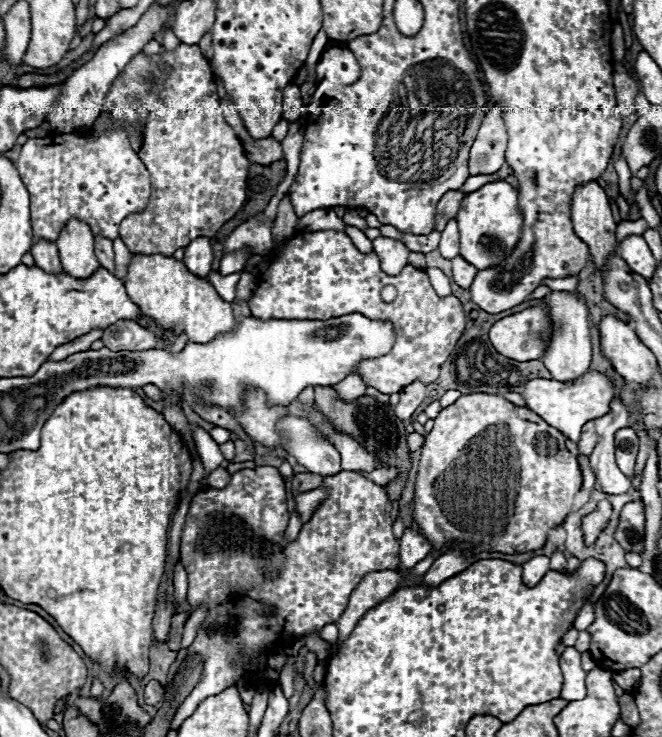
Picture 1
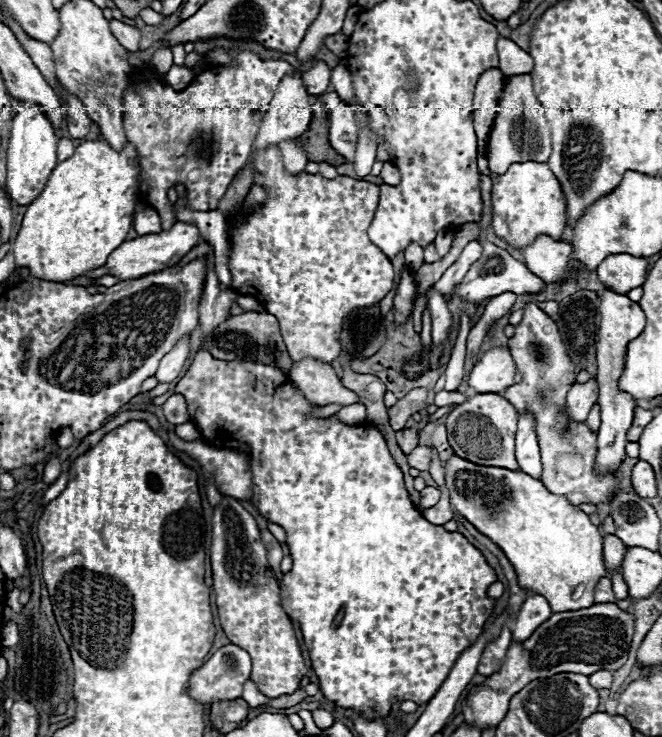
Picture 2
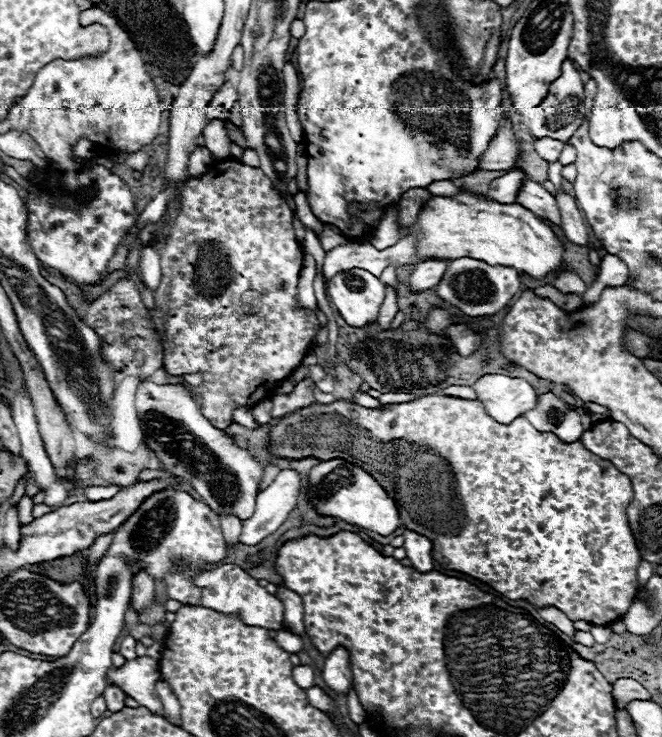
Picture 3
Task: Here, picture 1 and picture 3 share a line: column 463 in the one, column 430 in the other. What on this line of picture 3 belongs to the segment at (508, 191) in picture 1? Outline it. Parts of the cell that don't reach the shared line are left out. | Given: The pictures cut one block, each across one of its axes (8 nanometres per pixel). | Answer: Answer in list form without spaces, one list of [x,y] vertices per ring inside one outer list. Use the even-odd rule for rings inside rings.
[[[458,192],[454,198],[444,198],[444,196],[434,196],[426,208],[420,210],[418,222],[404,230],[404,232],[420,232],[420,256],[424,260],[428,258],[476,258],[482,260],[490,266],[508,266],[518,272],[528,274],[534,280],[542,280],[552,272],[560,272],[564,268],[564,246],[560,238],[554,234],[554,230],[536,214],[526,210],[520,204],[496,204],[484,200],[484,196],[468,194],[468,192]]]

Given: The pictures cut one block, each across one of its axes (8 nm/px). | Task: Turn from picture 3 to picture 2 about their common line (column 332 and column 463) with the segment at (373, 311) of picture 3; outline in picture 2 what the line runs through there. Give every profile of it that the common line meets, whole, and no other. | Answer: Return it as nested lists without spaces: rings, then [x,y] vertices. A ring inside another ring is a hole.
[[[482,176],[482,202],[484,202],[484,210],[482,210],[482,218],[480,218],[480,234],[478,234],[478,242],[482,244],[482,256],[470,266],[470,270],[466,272],[466,276],[462,278],[462,282],[452,290],[452,298],[458,298],[462,304],[482,304],[498,294],[504,292],[514,292],[514,294],[538,294],[546,284],[534,276],[522,262],[514,260],[506,250],[494,246],[492,242],[486,240],[486,230],[492,222],[492,204],[490,204],[490,188],[492,182],[488,176]]]

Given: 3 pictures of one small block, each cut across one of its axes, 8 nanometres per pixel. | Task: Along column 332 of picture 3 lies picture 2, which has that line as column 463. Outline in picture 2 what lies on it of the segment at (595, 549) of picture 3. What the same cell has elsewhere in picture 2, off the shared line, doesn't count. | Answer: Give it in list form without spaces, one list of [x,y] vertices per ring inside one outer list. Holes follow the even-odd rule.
[[[476,394],[466,402],[458,404],[446,420],[448,442],[456,456],[470,460],[480,466],[496,466],[506,470],[518,470],[514,456],[514,434],[516,434],[518,412],[500,394]]]

